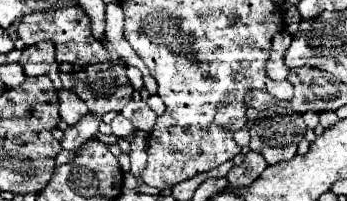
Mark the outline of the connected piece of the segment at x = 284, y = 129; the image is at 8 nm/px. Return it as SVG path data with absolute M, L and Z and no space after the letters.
M272 106L254 120L250 134L250 148L262 152L268 164L290 160L296 154L300 140L304 138L308 126L304 118L288 108Z

